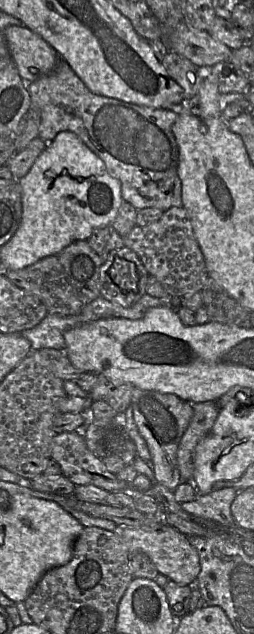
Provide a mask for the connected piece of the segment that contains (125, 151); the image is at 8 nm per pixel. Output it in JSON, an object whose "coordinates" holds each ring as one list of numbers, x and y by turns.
{"coordinates":[[61,58,52,72,26,83,31,97,31,108,38,110,41,118,41,139,53,140,63,131,76,134,102,160,109,174,120,181,123,201,130,203,136,210,151,207,165,212,171,207,182,206,181,181,177,172,178,147,172,133,172,125,177,118,175,111,139,106,94,94]]}

